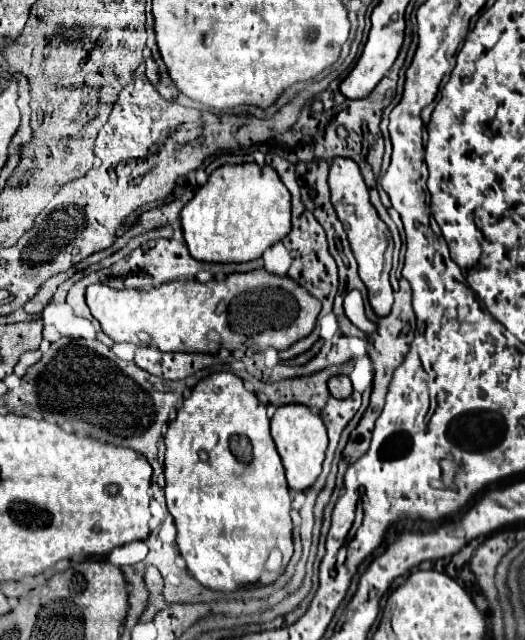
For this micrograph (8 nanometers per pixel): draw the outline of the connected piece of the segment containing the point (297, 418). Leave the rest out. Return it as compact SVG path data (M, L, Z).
M286 404L276 408L270 426L272 426L272 438L276 442L278 454L286 468L286 480L290 490L296 492L308 490L322 472L322 462L328 448L328 436L322 418L316 416L310 408L304 408L300 404Z

